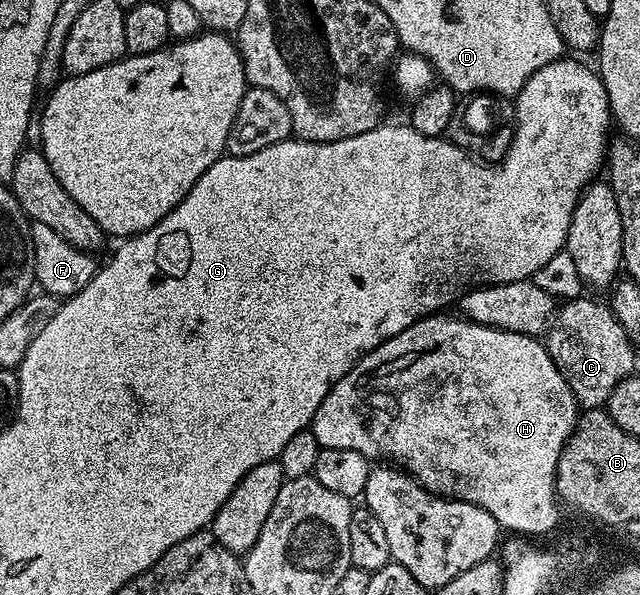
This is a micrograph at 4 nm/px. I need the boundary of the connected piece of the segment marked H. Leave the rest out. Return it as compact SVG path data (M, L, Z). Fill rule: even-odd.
M441 313L426 315L424 319L418 319L416 323L403 329L403 333L381 343L374 351L368 351L329 390L327 397L323 397L323 405L319 405L311 424L315 441L319 441L322 448L355 449L355 453L363 453L371 461L388 461L390 464L404 469L435 495L461 499L464 503L474 503L487 509L491 513L491 517L495 517L497 526L506 532L526 537L545 535L557 523L557 507L559 508L557 466L559 457L565 448L565 442L569 440L571 433L577 427L579 414L577 399L571 393L563 373L559 373L555 361L551 361L549 351L540 338L471 323L468 319L458 317L456 314L454 314L455 316L448 315Z

